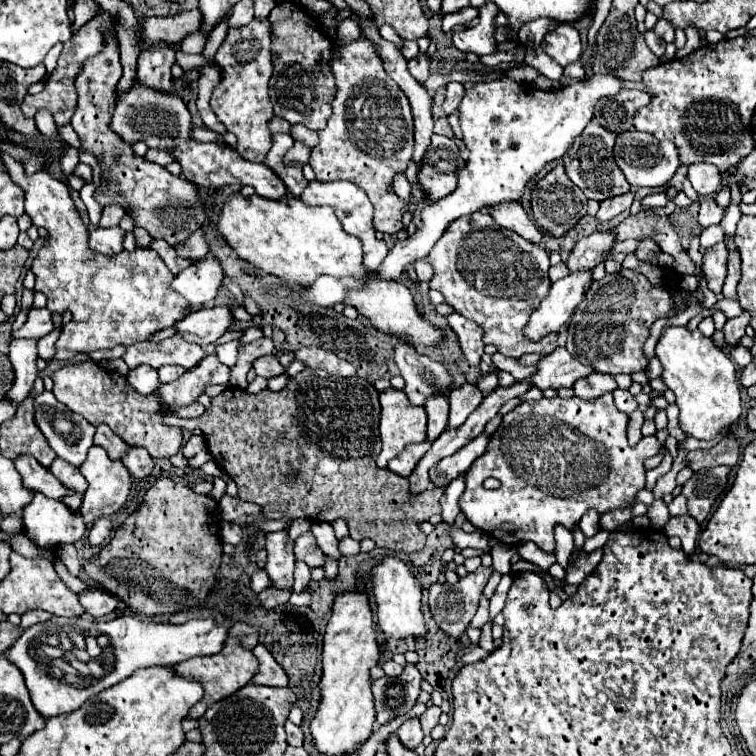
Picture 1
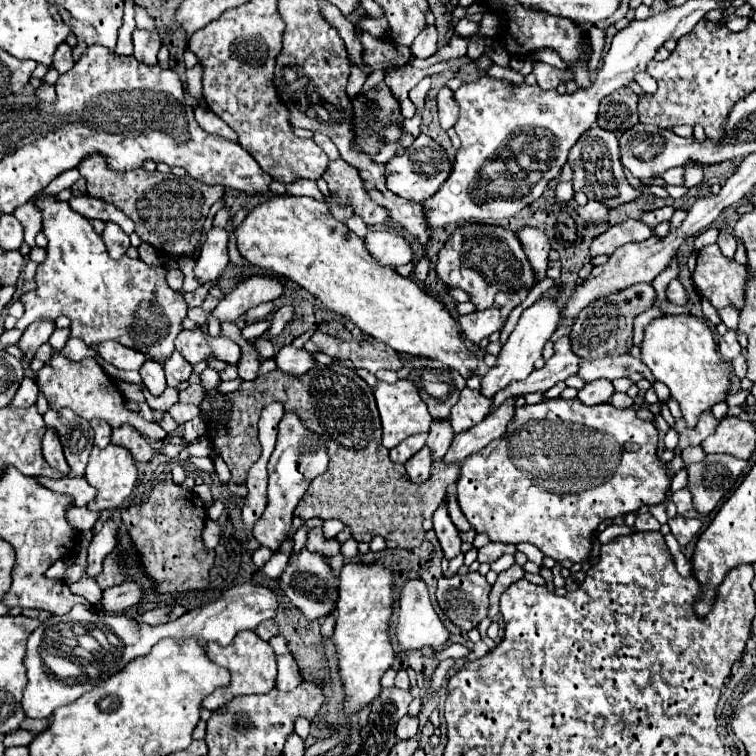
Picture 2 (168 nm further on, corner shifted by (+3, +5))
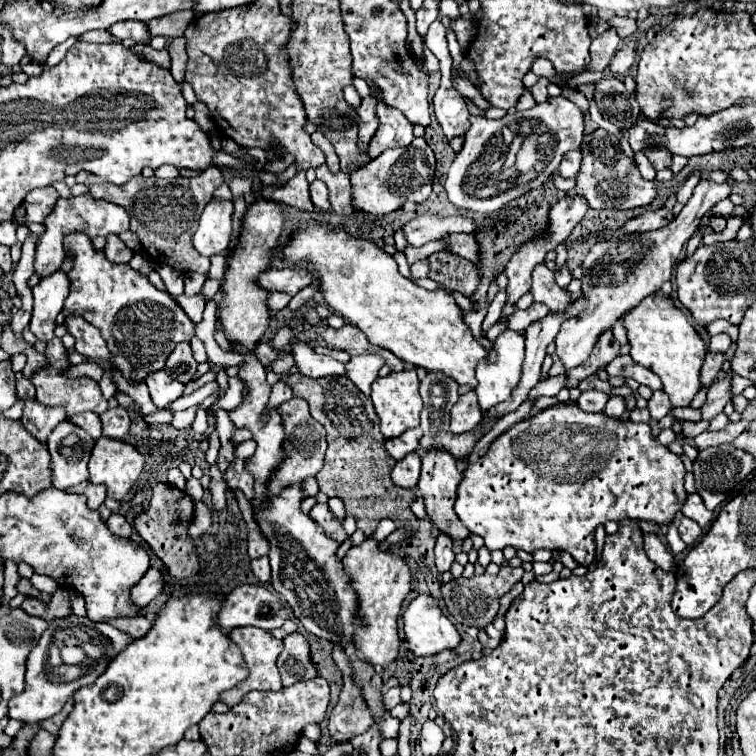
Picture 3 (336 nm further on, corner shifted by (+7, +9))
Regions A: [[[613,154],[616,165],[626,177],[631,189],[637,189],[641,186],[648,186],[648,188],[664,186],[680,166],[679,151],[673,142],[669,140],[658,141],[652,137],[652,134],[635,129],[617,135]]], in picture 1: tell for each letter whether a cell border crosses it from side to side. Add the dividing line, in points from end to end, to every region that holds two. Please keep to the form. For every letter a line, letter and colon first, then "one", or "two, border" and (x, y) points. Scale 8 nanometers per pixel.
A: one

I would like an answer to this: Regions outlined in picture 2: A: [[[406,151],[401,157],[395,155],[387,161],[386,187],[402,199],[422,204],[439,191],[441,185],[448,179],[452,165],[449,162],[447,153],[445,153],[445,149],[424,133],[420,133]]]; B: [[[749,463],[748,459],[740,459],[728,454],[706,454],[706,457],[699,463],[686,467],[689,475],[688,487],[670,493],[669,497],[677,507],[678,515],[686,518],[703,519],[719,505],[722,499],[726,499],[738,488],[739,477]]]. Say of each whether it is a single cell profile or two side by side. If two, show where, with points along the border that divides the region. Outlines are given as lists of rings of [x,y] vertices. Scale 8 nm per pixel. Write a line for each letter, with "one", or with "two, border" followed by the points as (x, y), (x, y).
A: one
B: two, border (687, 487), (691, 493), (694, 507), (703, 516)

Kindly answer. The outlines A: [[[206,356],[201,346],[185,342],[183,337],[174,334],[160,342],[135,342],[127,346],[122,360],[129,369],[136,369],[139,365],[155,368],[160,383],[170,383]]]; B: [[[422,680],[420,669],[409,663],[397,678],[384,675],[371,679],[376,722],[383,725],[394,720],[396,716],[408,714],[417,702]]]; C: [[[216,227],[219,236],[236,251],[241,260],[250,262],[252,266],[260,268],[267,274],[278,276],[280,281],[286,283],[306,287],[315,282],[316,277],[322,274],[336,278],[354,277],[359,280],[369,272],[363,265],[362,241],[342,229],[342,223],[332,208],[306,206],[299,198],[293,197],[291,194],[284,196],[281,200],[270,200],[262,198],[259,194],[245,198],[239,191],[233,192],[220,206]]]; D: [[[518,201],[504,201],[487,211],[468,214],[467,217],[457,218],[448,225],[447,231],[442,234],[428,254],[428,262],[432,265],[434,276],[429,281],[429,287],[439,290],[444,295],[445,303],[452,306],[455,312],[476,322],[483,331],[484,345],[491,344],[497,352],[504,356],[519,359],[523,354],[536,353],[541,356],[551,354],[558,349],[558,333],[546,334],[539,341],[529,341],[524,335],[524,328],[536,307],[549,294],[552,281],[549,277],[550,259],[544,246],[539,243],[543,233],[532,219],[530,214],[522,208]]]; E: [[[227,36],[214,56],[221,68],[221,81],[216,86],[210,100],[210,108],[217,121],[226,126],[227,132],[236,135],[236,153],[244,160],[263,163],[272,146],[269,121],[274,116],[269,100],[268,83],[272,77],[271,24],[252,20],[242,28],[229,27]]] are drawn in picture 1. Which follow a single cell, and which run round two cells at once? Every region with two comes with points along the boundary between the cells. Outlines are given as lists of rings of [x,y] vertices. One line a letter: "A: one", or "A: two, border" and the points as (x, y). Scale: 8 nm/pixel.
A: two, border (157, 369), (164, 364), (181, 365), (186, 369)
B: one
C: one
D: two, border (486, 213), (502, 227), (511, 229), (521, 237), (538, 245)
E: one

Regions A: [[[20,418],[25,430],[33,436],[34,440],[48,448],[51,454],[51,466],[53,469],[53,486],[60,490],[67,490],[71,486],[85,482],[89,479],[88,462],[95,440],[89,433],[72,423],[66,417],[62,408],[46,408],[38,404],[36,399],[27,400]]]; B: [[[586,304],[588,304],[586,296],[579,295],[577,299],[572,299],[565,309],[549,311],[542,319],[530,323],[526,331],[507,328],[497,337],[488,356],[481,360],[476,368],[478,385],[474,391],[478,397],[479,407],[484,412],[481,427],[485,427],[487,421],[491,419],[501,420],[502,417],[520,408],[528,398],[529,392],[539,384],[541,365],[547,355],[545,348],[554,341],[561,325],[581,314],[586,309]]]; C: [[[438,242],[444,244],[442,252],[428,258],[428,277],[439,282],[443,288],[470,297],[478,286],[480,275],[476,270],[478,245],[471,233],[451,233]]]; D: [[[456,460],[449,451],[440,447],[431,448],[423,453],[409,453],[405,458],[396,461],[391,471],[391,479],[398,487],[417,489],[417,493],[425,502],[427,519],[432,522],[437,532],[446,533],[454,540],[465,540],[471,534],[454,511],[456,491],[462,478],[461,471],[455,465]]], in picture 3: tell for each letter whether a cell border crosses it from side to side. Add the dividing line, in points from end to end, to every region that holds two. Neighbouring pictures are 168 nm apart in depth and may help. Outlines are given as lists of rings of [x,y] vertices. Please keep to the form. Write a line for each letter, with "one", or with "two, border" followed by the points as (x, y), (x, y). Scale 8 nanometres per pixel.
A: two, border (67, 418), (50, 433), (47, 438), (47, 446)
B: two, border (526, 331), (520, 379), (516, 387), (508, 399), (502, 400), (484, 412)
C: two, border (443, 251), (459, 254), (475, 264)
D: two, border (421, 453), (419, 471), (417, 488)

